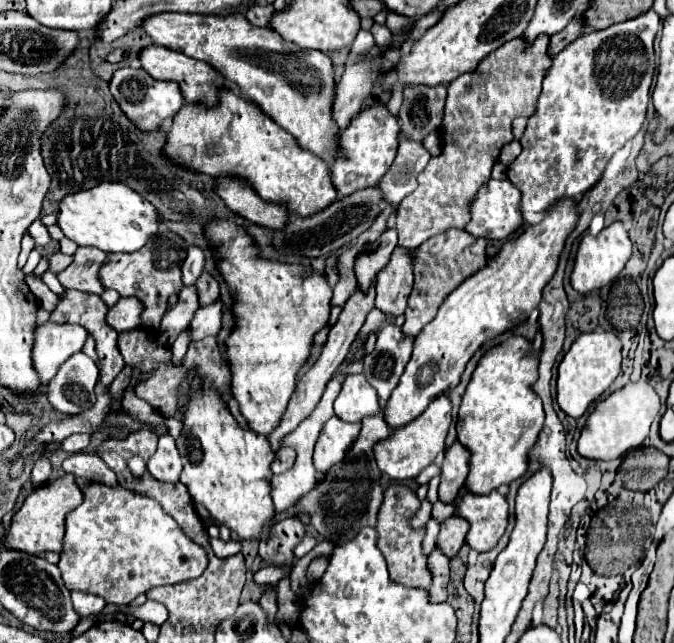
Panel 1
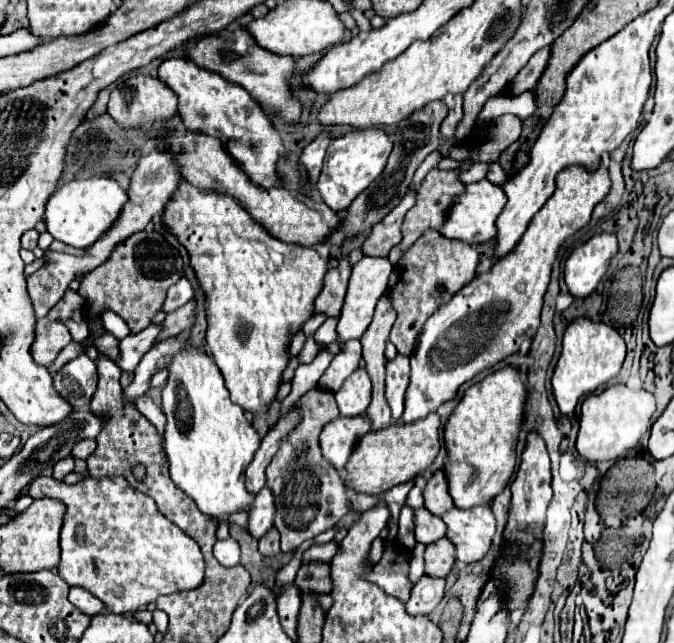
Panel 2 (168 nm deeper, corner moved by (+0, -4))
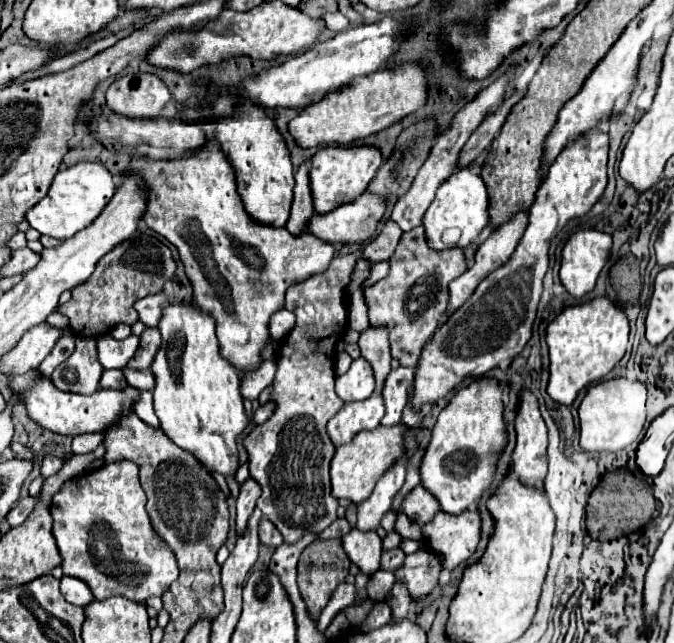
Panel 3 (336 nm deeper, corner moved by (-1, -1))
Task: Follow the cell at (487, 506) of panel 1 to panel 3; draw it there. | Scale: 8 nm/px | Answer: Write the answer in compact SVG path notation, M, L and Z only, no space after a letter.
M440 511L430 523L422 525L422 537L428 549L440 557L442 569L452 571L476 551L480 523L478 511L466 511L460 515Z

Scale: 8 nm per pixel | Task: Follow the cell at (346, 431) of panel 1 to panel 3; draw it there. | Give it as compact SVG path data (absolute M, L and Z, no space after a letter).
M372 393L364 401L344 403L344 407L330 419L328 433L334 445L350 443L362 429L374 429L384 417L384 401L380 393Z

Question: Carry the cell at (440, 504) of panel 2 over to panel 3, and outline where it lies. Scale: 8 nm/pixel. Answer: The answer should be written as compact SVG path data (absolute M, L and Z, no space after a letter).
M420 485L416 489L412 489L406 499L402 501L402 507L400 507L402 513L408 515L410 521L414 523L428 523L434 519L434 515L440 511L438 509L438 501L434 501L434 497L426 495L426 489L422 489Z

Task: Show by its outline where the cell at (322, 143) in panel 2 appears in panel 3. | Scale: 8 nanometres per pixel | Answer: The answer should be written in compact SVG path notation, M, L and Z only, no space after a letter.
M310 163L300 165L296 171L296 185L294 185L294 201L292 201L292 211L290 219L286 223L286 229L292 235L302 235L308 231L308 221L314 215L312 209L312 197L310 197L310 181L308 181L308 169Z

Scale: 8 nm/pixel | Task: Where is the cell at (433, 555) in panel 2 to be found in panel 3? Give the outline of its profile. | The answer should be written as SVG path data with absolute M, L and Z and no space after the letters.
M422 547L416 553L408 555L404 559L402 567L398 567L394 571L394 575L396 575L396 581L406 583L412 603L416 603L422 597L432 593L432 589L438 585L440 571L442 571L442 567L440 567L438 555L434 555L430 549Z

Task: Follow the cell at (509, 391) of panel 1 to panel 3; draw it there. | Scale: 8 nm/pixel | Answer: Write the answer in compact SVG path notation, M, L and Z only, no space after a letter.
M494 379L470 383L440 411L420 463L420 485L434 495L440 503L440 511L458 515L478 505L482 493L490 487L496 471L496 457L508 439L502 411L502 387Z

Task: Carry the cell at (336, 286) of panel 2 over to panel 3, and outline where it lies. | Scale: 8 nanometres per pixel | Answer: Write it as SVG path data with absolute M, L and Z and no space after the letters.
M388 221L384 229L368 245L364 245L364 251L334 257L324 273L292 283L286 291L284 309L296 315L296 325L276 349L278 369L270 393L274 411L244 439L250 477L262 487L258 509L280 529L286 543L298 541L302 533L320 533L336 519L338 499L330 493L330 461L336 447L328 437L326 423L344 405L334 391L334 357L336 343L344 339L348 331L346 289L352 281L356 261L360 257L368 259L370 265L388 261L400 241L400 235L402 231L394 225L394 221Z

